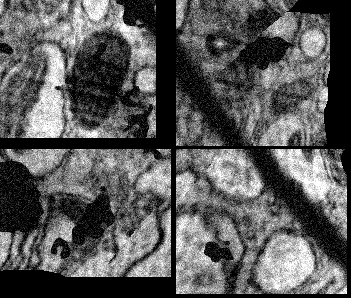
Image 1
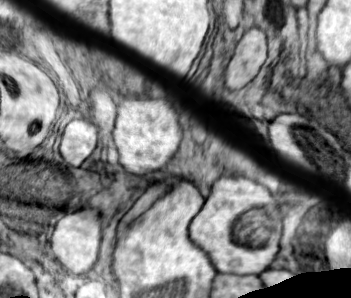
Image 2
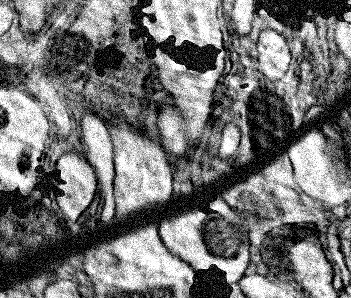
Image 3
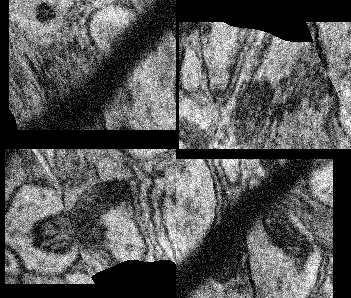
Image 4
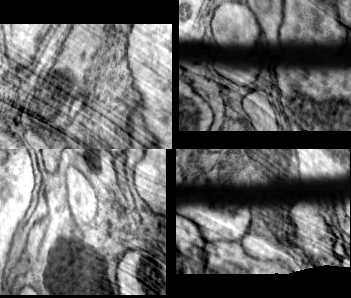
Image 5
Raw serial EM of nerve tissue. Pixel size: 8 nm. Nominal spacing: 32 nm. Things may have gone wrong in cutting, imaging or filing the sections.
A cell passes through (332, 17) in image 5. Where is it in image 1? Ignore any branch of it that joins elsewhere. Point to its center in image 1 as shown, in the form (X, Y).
(234, 154)

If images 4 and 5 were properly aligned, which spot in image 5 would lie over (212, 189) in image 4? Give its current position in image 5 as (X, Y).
(31, 174)

